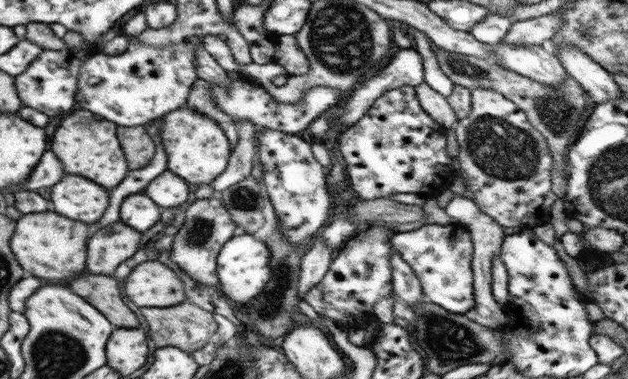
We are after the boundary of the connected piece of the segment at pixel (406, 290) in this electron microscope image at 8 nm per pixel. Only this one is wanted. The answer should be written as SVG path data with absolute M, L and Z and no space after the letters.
M392 248L390 265L393 275L392 287L397 300L410 305L426 300L419 277L394 248Z

